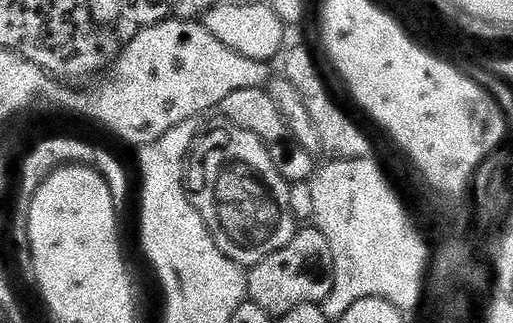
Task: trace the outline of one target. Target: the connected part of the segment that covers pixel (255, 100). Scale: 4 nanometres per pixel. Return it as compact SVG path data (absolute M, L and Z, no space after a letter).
M255 86L254 88L242 88L238 92L230 92L230 96L226 96L226 100L222 100L218 110L232 121L229 123L235 129L254 132L254 136L258 136L258 140L262 140L262 144L267 146L268 155L274 160L278 172L288 183L308 182L317 173L317 161L307 155L292 138L278 106L270 100L270 96L264 88Z

